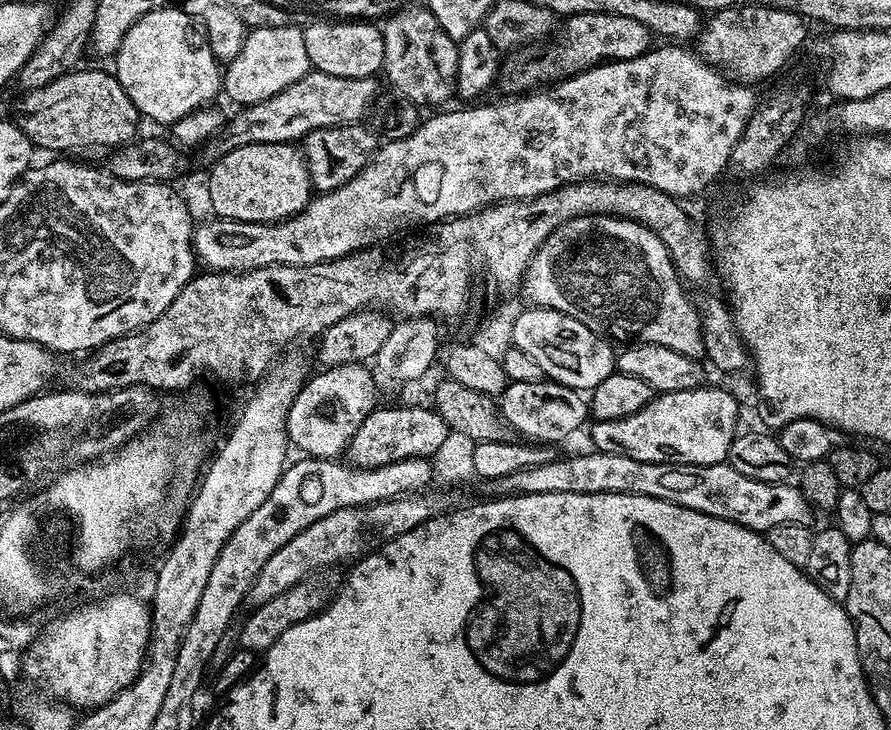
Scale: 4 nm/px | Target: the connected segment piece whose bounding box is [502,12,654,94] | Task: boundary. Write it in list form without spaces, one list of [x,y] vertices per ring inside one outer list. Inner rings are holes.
[[[576,12],[559,25],[554,39],[547,45],[549,48],[541,56],[524,60],[509,72],[507,69],[503,73],[502,84],[504,80],[505,93],[523,94],[541,86],[551,86],[557,80],[567,80],[569,76],[577,76],[588,68],[595,68],[597,64],[638,58],[642,53],[649,51],[653,44],[651,30],[634,18],[609,12]]]

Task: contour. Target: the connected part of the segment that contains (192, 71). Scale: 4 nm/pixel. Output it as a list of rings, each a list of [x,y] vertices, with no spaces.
[[[165,6],[138,18],[114,57],[114,75],[139,115],[170,126],[196,108],[211,104],[222,92],[222,65],[214,58],[208,39],[183,7]]]

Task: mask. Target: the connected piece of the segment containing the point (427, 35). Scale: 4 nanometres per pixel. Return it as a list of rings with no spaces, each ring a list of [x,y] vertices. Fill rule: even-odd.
[[[420,6],[420,8],[405,7],[403,10],[395,11],[391,13],[385,19],[385,24],[382,24],[382,31],[384,33],[384,67],[382,69],[383,75],[388,75],[388,80],[397,88],[399,95],[403,99],[411,100],[413,104],[417,106],[425,106],[424,104],[440,104],[436,106],[444,106],[448,99],[453,99],[454,89],[456,87],[456,75],[458,74],[458,54],[460,49],[457,41],[450,38],[450,34],[446,34],[446,30],[442,30],[442,26],[438,26],[438,22],[434,18],[434,14],[429,12],[427,7]]]

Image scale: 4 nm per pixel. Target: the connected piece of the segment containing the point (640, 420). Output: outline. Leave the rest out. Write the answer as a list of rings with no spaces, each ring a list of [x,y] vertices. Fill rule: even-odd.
[[[701,386],[694,390],[661,392],[638,414],[630,414],[617,420],[597,420],[591,426],[591,447],[597,452],[626,454],[626,458],[638,458],[638,462],[659,464],[722,464],[727,461],[730,442],[738,435],[736,419],[740,416],[740,404],[724,388]]]

